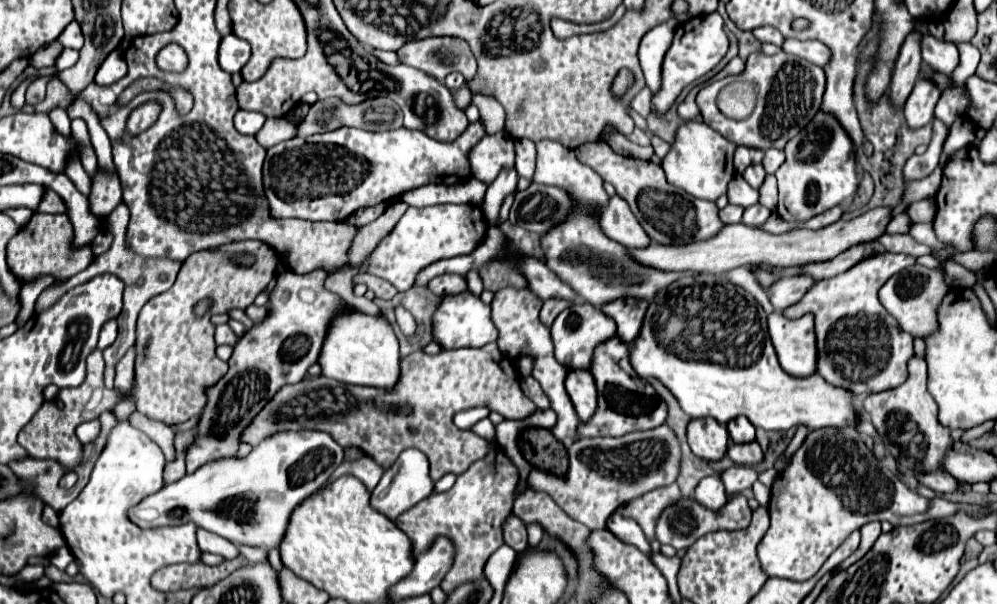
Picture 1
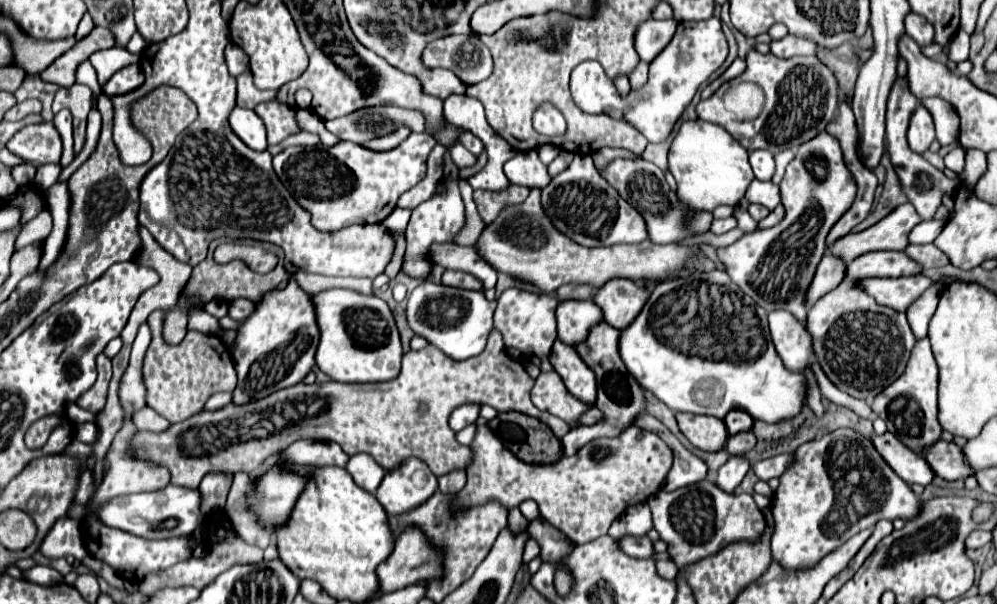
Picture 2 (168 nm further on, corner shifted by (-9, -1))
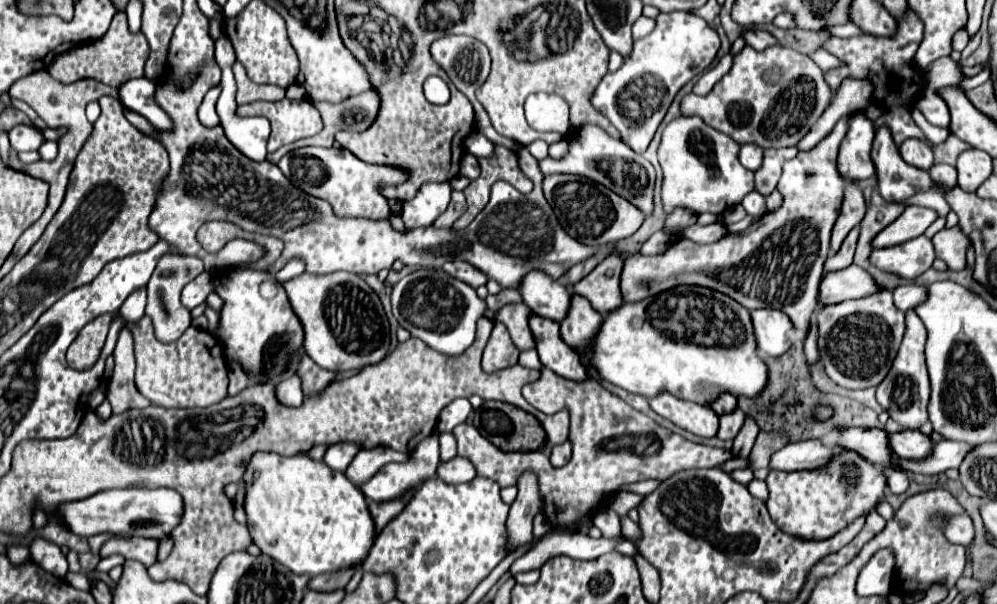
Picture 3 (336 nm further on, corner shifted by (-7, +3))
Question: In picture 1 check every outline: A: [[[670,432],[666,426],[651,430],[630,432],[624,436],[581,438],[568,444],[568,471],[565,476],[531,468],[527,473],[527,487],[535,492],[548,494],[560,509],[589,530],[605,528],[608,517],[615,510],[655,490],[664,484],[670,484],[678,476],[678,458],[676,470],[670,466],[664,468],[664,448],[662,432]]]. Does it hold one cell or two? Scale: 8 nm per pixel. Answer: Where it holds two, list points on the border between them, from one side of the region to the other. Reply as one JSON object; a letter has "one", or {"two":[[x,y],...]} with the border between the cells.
{"A":"one"}

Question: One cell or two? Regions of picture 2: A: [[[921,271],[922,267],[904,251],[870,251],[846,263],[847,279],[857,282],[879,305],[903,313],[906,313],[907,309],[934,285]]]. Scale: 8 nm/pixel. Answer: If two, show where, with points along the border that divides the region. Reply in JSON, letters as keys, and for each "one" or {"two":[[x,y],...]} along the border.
{"A":{"two":[[920,272],[900,276],[875,276],[861,278],[856,281]]}}

